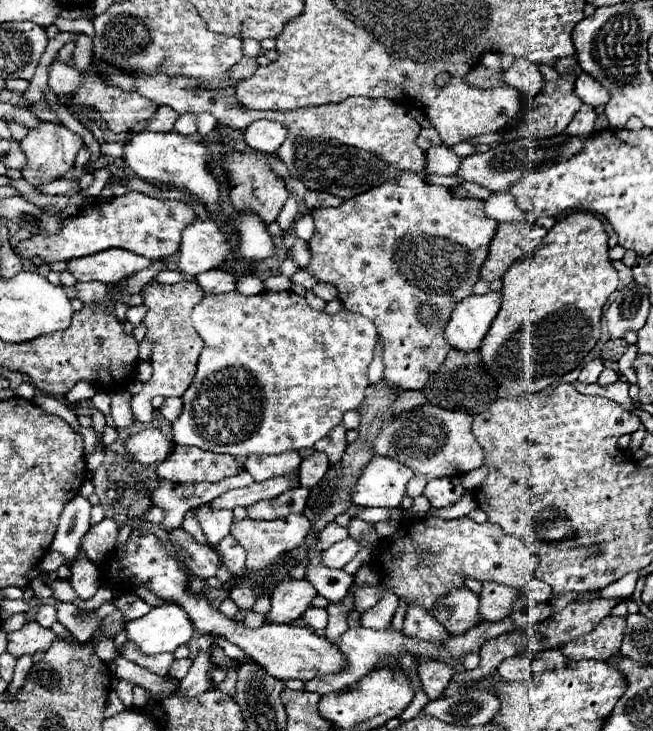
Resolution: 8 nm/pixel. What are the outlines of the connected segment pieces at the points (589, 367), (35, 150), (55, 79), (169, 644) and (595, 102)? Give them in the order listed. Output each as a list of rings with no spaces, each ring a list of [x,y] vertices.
[[[590,360],[584,368],[582,368],[582,372],[580,372],[580,376],[578,376],[578,380],[580,382],[584,382],[584,384],[594,384],[596,380],[598,380],[598,376],[600,376],[600,372],[604,370],[604,364],[602,364],[602,360]]]
[[[52,122],[40,124],[38,130],[28,132],[26,138],[22,138],[22,142],[20,142],[22,152],[26,154],[26,166],[22,170],[22,178],[26,182],[30,182],[34,188],[40,188],[42,184],[64,178],[68,174],[68,170],[74,166],[76,154],[82,148],[82,144],[84,144],[82,138],[76,136],[74,132],[70,132],[62,124],[52,124]]]
[[[54,58],[54,62],[50,64],[48,78],[50,78],[48,86],[52,88],[52,92],[64,94],[64,96],[70,96],[80,84],[80,72],[74,66],[60,62],[60,58]]]
[[[166,604],[152,608],[142,618],[126,622],[126,634],[140,652],[160,654],[174,652],[178,646],[186,644],[194,634],[194,626],[178,604]]]
[[[580,72],[576,78],[576,86],[574,86],[574,94],[590,106],[602,106],[608,102],[608,90],[604,90],[604,86],[600,86],[600,82],[596,82],[590,74]]]

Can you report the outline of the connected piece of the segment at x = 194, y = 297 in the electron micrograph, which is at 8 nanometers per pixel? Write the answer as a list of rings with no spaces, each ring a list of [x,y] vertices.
[[[178,282],[178,284],[148,284],[144,290],[144,306],[148,306],[148,314],[144,316],[146,324],[146,336],[154,342],[154,354],[152,354],[152,378],[144,384],[144,390],[136,396],[132,396],[132,412],[136,420],[148,423],[154,419],[152,398],[154,396],[182,396],[186,388],[190,386],[194,374],[196,374],[196,362],[202,350],[202,338],[194,330],[190,322],[192,308],[204,298],[200,286],[196,282]]]

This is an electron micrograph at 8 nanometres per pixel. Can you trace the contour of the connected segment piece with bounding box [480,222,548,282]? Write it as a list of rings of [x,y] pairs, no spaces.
[[[500,222],[490,242],[490,254],[482,266],[480,278],[492,282],[502,278],[508,266],[538,248],[546,236],[546,228],[528,222]]]

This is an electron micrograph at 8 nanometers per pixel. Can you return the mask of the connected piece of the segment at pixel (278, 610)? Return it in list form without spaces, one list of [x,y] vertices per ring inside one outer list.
[[[284,580],[272,590],[272,608],[268,612],[268,622],[292,622],[300,618],[306,608],[316,598],[316,588],[308,580]]]

